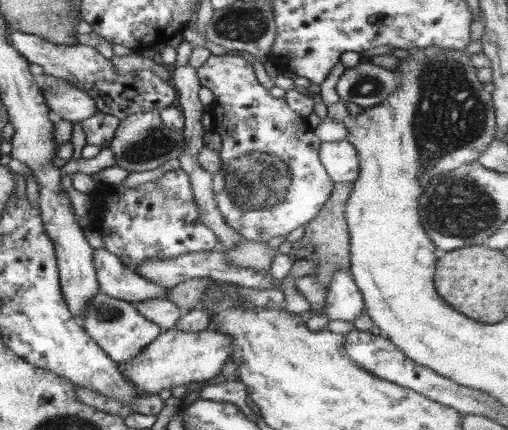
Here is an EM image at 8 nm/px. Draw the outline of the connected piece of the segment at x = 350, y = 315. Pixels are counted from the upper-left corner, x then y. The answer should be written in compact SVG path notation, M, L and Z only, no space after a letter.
M339 269L333 273L326 290L323 311L329 322L333 319L354 322L357 317L361 317L361 313L366 312L361 290L347 269Z

